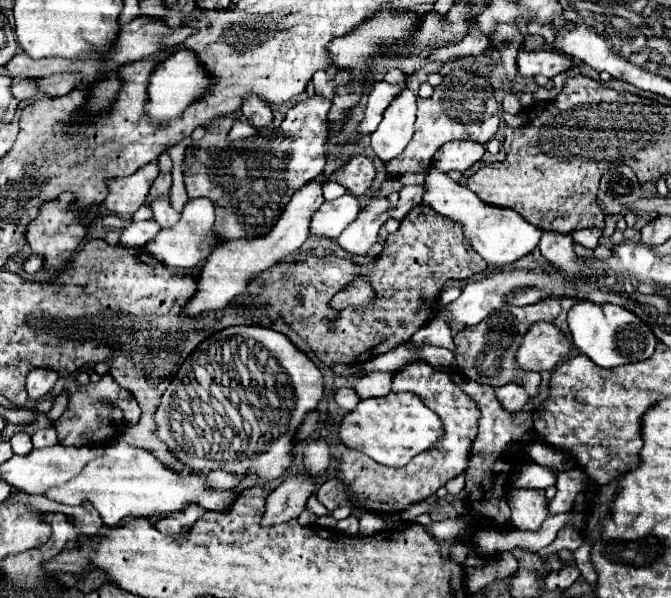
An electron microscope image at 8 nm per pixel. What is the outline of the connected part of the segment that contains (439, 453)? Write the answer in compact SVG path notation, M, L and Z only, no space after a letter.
M415 360L407 364L403 370L395 372L391 390L393 392L417 392L423 404L441 416L445 438L437 446L433 446L433 450L425 450L425 454L419 454L403 468L381 466L373 462L369 456L363 456L361 452L355 452L355 450L345 450L341 454L341 466L339 466L337 478L351 488L359 504L379 514L385 514L389 510L405 510L407 506L435 494L439 486L443 486L445 482L461 474L467 466L473 438L477 436L477 418L479 418L479 410L475 402L461 390L459 384L455 384L451 374L435 370L433 366L421 360Z

